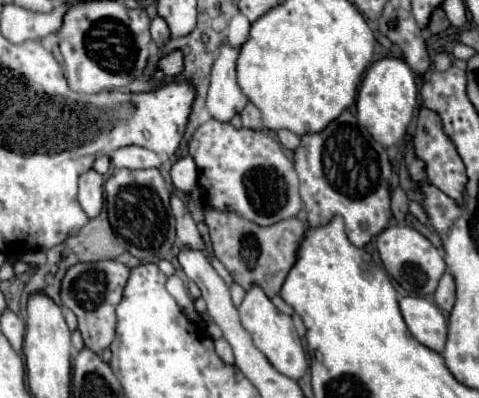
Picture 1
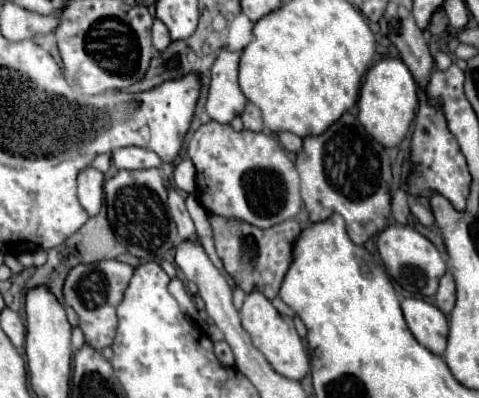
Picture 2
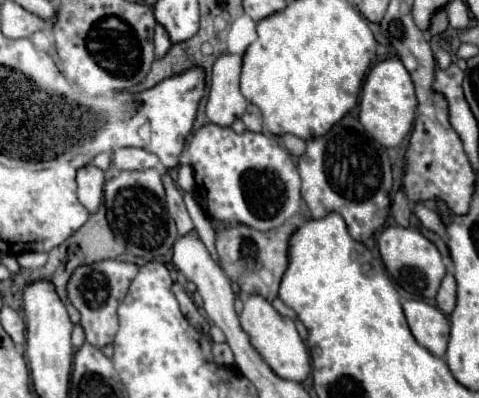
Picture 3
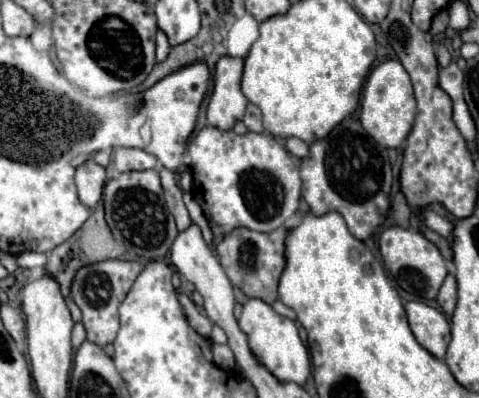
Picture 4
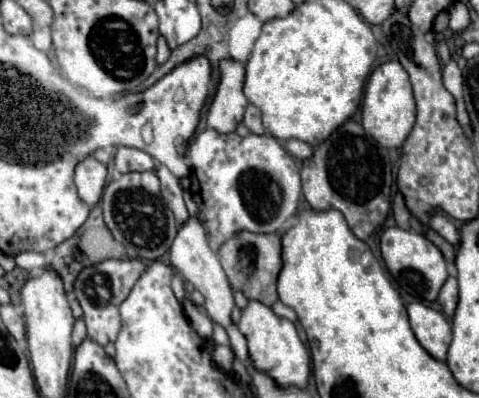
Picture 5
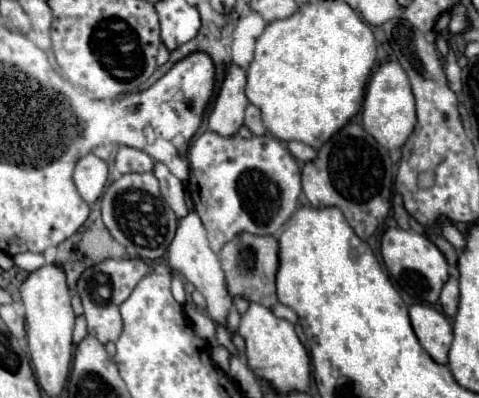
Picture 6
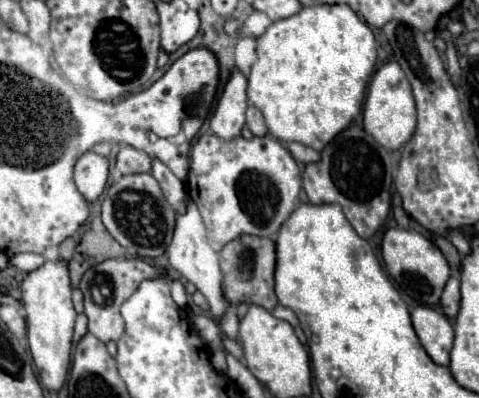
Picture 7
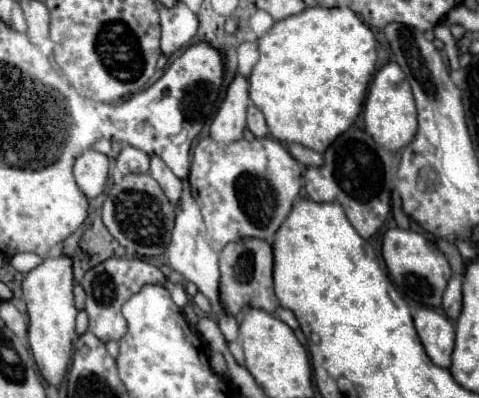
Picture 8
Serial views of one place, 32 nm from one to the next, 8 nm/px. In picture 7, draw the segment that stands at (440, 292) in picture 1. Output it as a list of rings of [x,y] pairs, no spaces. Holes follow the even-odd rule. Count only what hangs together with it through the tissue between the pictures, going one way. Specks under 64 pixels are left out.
[[[450,276],[448,284],[444,286],[440,304],[448,318],[454,318],[458,314],[458,308],[460,308],[460,278],[458,276]]]

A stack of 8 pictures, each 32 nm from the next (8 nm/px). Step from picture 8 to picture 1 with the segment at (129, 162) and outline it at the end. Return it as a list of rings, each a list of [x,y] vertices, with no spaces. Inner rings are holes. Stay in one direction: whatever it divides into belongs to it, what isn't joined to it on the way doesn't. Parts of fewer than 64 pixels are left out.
[[[124,146],[118,148],[112,154],[112,162],[116,168],[130,168],[130,170],[138,170],[138,168],[160,168],[160,158],[158,154],[154,154],[148,148],[142,146]]]

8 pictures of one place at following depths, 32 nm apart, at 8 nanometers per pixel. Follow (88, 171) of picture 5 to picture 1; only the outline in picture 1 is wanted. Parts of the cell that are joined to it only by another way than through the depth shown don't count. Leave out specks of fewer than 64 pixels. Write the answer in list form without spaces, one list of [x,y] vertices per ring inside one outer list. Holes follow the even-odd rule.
[[[88,170],[80,176],[80,190],[78,190],[78,202],[88,218],[96,218],[104,204],[104,192],[102,192],[104,176],[100,176],[94,170]]]

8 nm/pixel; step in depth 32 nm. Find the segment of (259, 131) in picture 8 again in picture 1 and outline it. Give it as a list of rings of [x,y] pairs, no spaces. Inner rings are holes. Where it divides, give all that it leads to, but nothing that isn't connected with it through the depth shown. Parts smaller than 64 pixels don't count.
[[[252,102],[246,104],[246,108],[240,112],[240,116],[242,116],[242,124],[244,124],[246,128],[252,128],[252,130],[260,130],[260,128],[262,128],[260,110],[258,110]]]

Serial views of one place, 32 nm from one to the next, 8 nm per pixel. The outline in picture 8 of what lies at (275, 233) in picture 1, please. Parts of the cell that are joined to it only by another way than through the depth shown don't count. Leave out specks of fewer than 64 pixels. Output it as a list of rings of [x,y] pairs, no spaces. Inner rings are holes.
[[[242,238],[238,242],[230,242],[220,252],[220,300],[226,312],[238,314],[238,310],[244,306],[264,308],[266,312],[276,310],[278,298],[274,294],[272,268],[274,268],[274,252],[270,242],[260,238]]]

